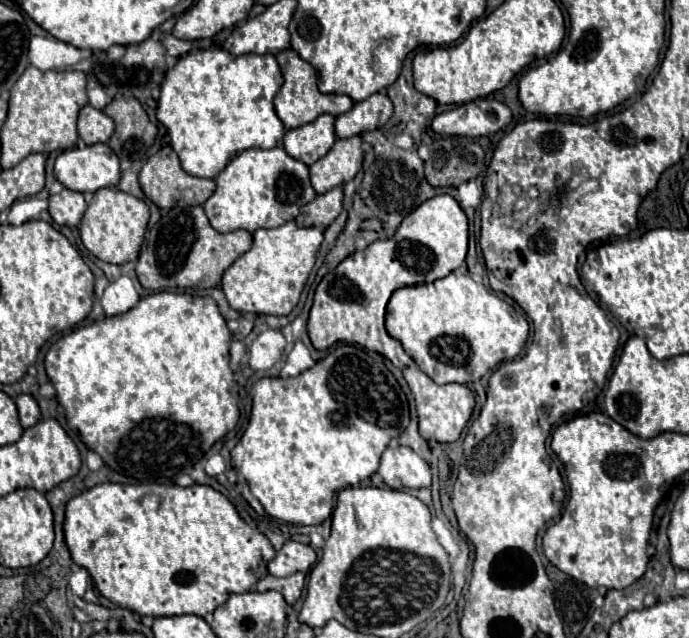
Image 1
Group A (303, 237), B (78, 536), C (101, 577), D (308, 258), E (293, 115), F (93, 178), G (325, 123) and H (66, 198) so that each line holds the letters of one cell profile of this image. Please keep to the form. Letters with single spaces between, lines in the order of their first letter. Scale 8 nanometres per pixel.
A D
B C
E
F
G
H

